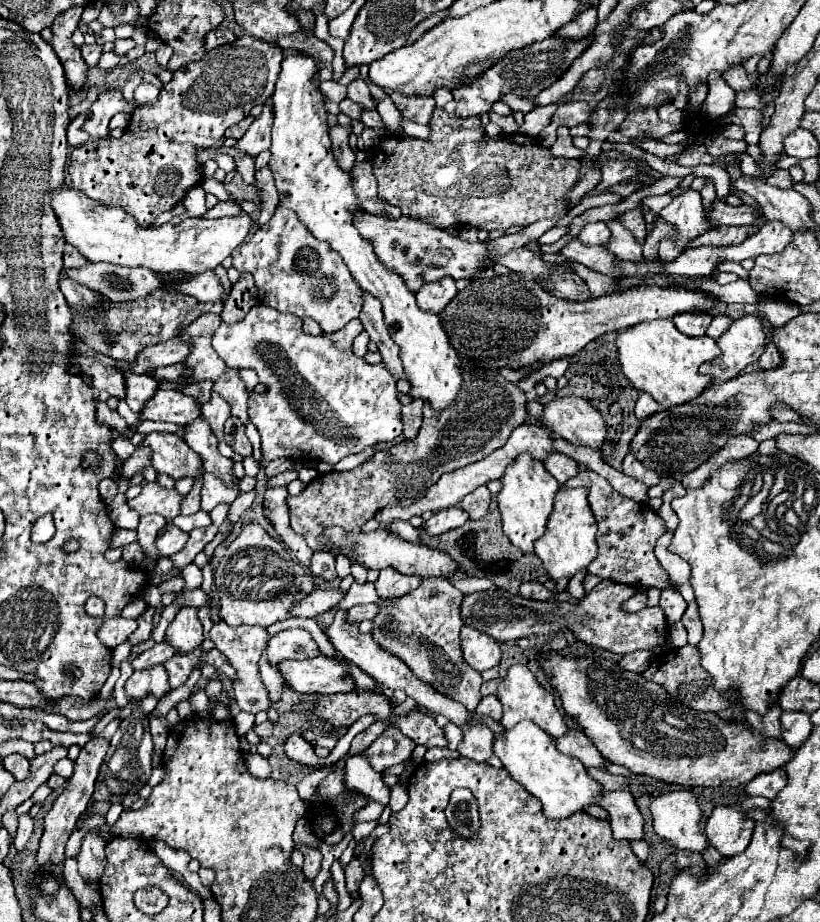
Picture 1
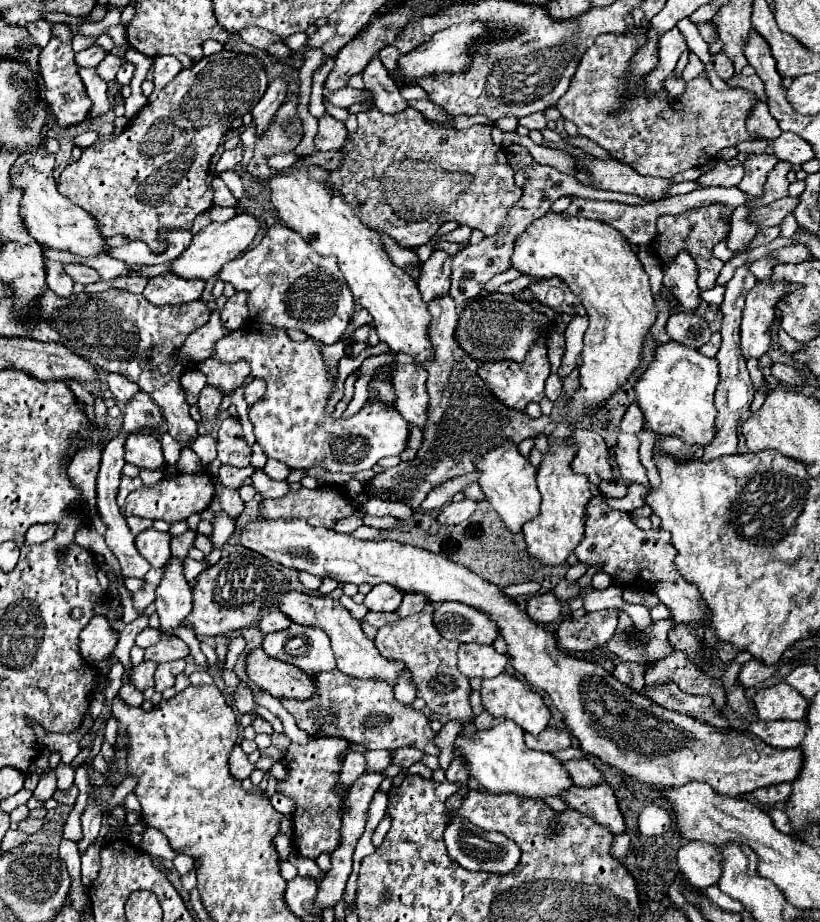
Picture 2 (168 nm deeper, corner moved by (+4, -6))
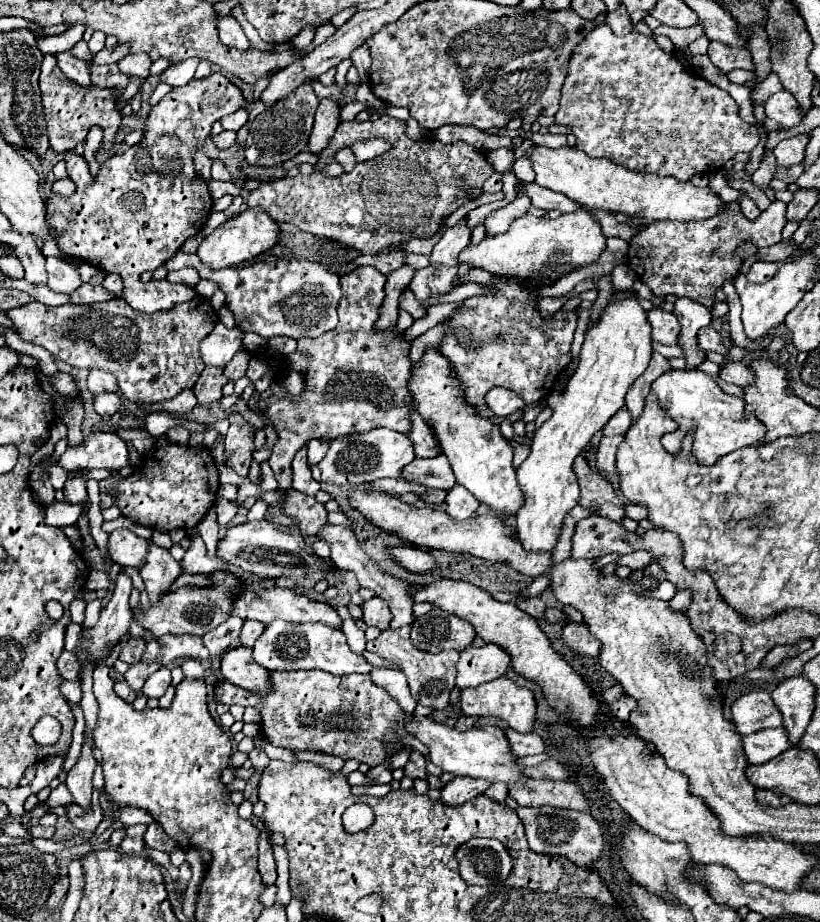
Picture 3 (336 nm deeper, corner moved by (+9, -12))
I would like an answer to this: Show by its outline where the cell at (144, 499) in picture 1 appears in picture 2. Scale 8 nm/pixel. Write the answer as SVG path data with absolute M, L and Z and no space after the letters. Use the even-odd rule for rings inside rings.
M200 470L196 474L178 474L172 478L162 478L158 486L142 486L134 492L128 494L124 510L128 516L140 516L140 518L150 518L150 520L166 520L168 524L186 520L190 514L202 512L210 506L214 498L214 480L212 474Z

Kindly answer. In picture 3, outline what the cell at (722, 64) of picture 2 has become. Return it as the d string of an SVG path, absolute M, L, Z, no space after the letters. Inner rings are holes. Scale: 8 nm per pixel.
M711 42L707 56L719 68L721 74L727 74L733 68L755 70L755 66L751 62L751 54L747 48L731 48L731 46L725 46L721 42Z

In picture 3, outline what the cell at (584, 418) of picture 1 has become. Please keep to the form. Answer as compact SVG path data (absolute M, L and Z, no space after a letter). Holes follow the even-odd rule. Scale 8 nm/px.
M579 454L579 462L573 464L573 470L575 470L575 474L579 478L579 486L581 486L581 498L579 498L581 506L603 510L607 504L611 504L611 512L603 510L599 514L613 522L619 522L621 518L625 518L625 512L621 512L623 502L619 500L611 482L605 476L597 476L597 472L593 472L589 462L581 454Z

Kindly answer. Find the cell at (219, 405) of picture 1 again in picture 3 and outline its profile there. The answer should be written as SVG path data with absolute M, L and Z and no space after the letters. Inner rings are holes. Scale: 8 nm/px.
M205 366L205 370L201 372L197 384L193 386L193 392L197 396L197 404L209 406L213 402L219 402L221 400L221 388L225 384L227 384L227 380L225 380L221 368Z

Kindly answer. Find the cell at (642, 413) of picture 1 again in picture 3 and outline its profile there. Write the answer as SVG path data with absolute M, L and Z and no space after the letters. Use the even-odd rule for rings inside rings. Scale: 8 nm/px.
M623 408L623 410L619 410L619 412L607 422L603 434L605 434L605 436L617 436L617 434L619 434L619 436L625 436L625 430L629 430L631 424L633 424L631 414L629 414L627 408Z

